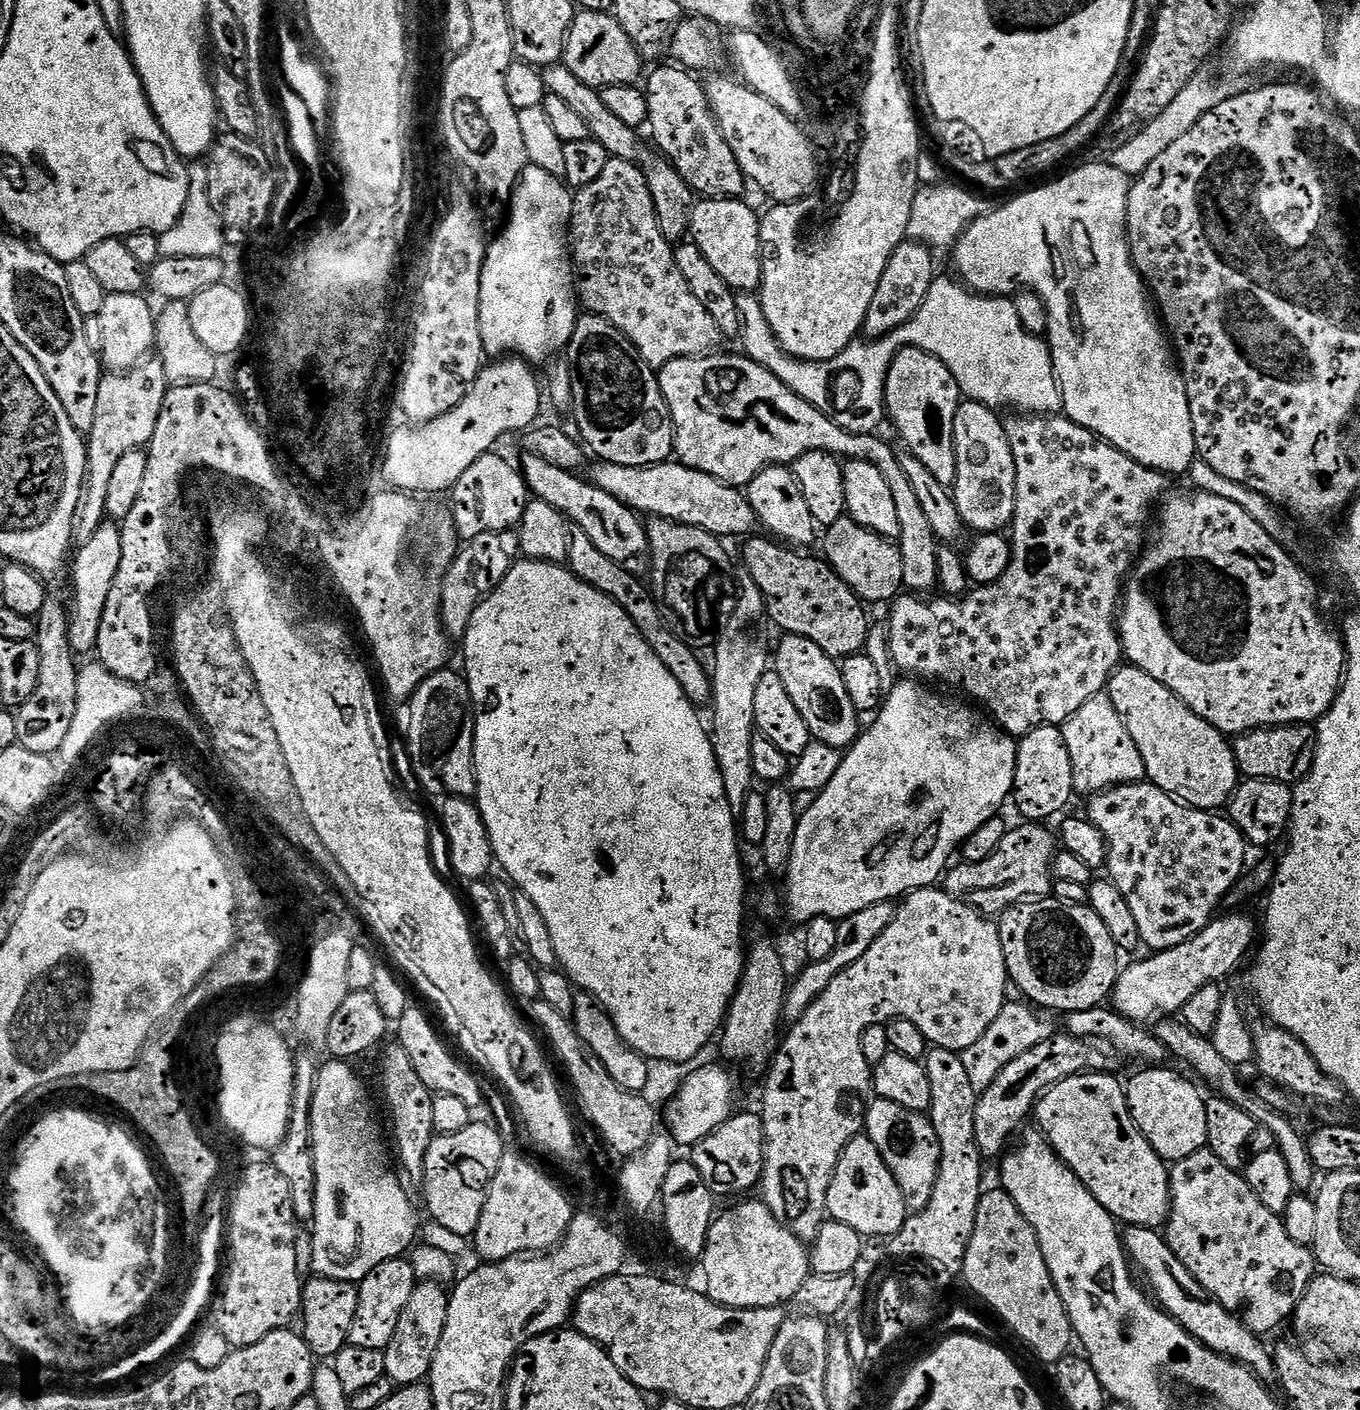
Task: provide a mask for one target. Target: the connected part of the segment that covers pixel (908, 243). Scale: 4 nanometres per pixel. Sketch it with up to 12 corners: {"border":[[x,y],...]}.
{"border":[[925,244],[895,248],[864,319],[867,339],[903,329],[936,279]]}

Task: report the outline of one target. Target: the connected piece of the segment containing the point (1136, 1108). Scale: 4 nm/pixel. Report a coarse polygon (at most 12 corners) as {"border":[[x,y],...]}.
{"border":[[1168,1066],[1127,1081],[1136,1129],[1166,1162],[1208,1146],[1206,1096]]}

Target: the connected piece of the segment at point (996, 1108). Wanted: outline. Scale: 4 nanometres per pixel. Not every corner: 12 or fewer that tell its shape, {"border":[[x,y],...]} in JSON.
{"border":[[1053,1034],[1018,1054],[979,1093],[981,1157],[1008,1139],[1060,1080],[1115,1073],[1100,1040]]}

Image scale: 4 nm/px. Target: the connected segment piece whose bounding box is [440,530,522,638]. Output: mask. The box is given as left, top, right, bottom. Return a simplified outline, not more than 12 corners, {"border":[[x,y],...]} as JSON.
{"border":[[512,530],[479,536],[444,576],[440,618],[463,638],[521,556]]}

